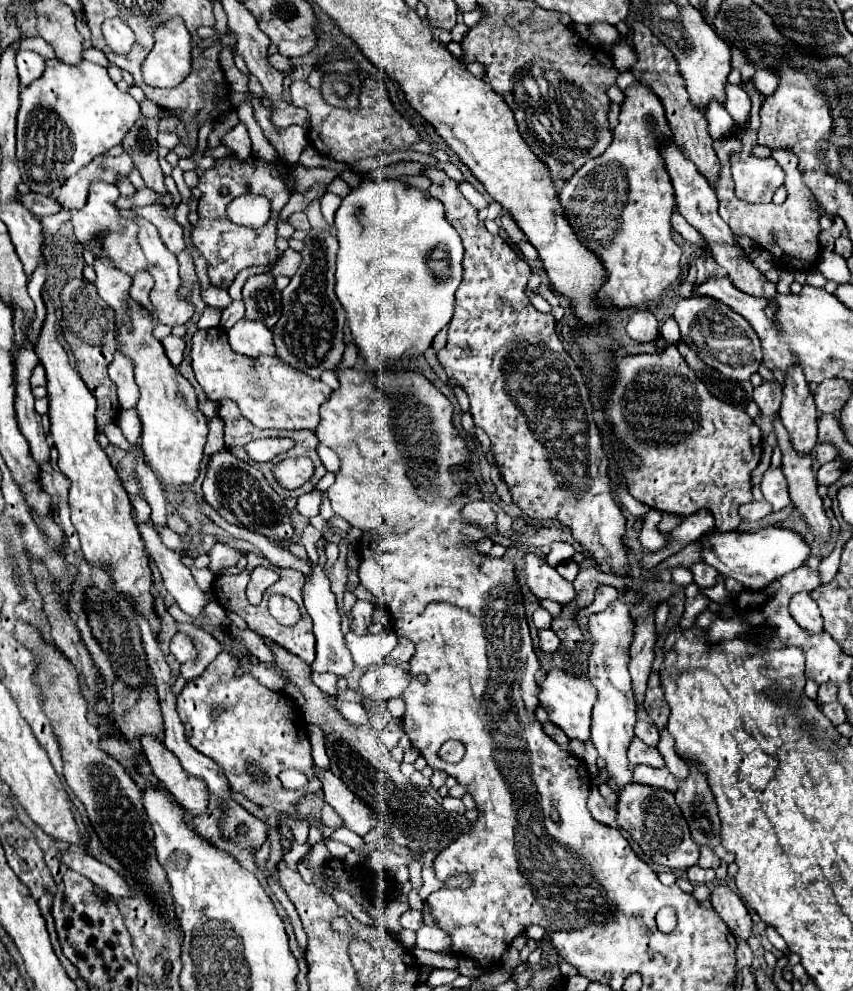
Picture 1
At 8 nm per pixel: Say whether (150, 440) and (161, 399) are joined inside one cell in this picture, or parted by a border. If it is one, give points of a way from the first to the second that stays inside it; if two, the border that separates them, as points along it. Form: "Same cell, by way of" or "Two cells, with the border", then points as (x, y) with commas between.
Same cell, by way of (153, 417)

